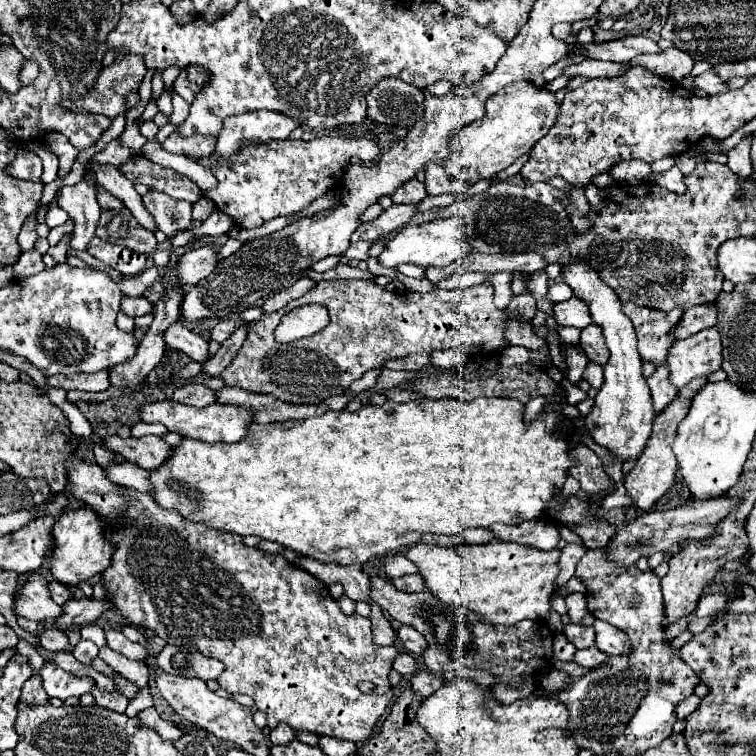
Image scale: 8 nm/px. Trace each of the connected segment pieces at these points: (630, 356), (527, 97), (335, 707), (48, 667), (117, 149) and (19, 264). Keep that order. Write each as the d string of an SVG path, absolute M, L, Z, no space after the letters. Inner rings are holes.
M573 264L567 270L563 270L565 282L571 286L573 294L589 304L589 312L593 318L593 324L603 328L603 336L607 340L607 348L611 352L609 362L605 368L605 384L595 396L595 406L587 414L585 424L593 436L593 440L609 450L613 450L621 460L635 458L643 452L645 442L651 434L651 424L655 418L653 412L653 400L649 394L647 380L641 372L641 358L637 350L637 338L631 320L623 314L621 302L617 294L599 280L597 272L589 268L587 264Z
M513 82L499 90L486 102L485 118L475 120L451 136L451 154L441 162L429 162L425 166L427 194L463 194L481 178L493 178L497 172L511 166L521 154L529 152L539 138L555 124L559 114L559 102L555 94L539 90L533 82Z
M77 452L69 454L67 456L67 480L69 480L69 490L71 494L89 504L95 514L99 514L99 518L105 522L105 538L115 546L115 552L113 552L113 558L111 558L111 566L105 568L101 572L101 582L105 586L105 594L111 598L111 604L117 608L119 616L127 622L127 624L135 624L137 628L143 626L143 628L151 628L155 630L155 634L159 638L163 638L167 644L185 644L185 646L193 646L197 648L203 656L211 656L211 658L217 658L221 660L225 666L227 666L227 672L223 672L217 682L223 690L227 692L243 692L243 694L249 694L253 700L255 700L255 706L257 710L263 710L267 712L267 726L269 728L277 728L279 722L291 726L293 730L307 730L307 732L313 732L317 736L335 736L335 738L343 738L343 740L351 740L351 742L365 742L367 738L371 738L373 734L373 728L377 724L377 720L381 718L381 714L385 712L385 708L389 706L391 702L391 688L389 688L389 672L393 668L393 660L395 656L399 654L395 646L375 646L373 638L371 638L371 622L369 618L363 618L359 614L353 614L353 616L345 616L339 606L337 606L337 600L331 598L329 590L323 586L323 582L319 582L313 574L305 572L303 568L297 568L293 564L289 564L283 556L279 554L269 554L257 546L247 546L243 542L243 536L239 534L231 534L231 532L223 532L223 530L213 530L209 526L203 526L203 524L193 524L193 522L187 522L183 520L183 516L179 516L177 512L173 510L167 510L167 508L161 508L159 504L155 504L153 496L151 494L143 494L139 490L131 490L127 486L119 486L115 482L111 482L107 478L107 472L103 470L101 464L97 464L95 460L87 460L83 456L79 456ZM359 682L373 682L377 686L377 694L363 694L359 690Z
M47 662L41 670L41 680L43 680L43 688L49 696L59 698L59 700L67 700L71 696L79 698L87 692L91 692L91 686L95 686L95 680L85 676L71 676L65 670L61 670L57 664Z
M113 140L109 146L105 146L103 152L95 154L91 158L91 162L99 162L99 164L113 164L115 168L125 164L127 160L131 158L131 150L129 148L123 148L117 140Z
M27 250L27 252L21 252L19 260L13 264L13 272L17 278L27 278L27 276L33 276L37 272L41 272L45 266L43 266L43 260L41 260L41 254L37 250Z

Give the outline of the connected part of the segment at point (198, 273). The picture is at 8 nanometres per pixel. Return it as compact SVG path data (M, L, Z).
M203 246L187 250L177 262L177 278L185 288L195 286L199 280L207 278L217 264L215 248Z

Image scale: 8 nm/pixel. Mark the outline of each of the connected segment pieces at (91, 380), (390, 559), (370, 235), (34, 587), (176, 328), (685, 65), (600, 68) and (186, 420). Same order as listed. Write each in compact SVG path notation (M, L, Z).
M99 370L99 374L69 374L69 376L49 376L49 384L63 390L83 390L83 392L105 392L111 382L107 380L109 370Z
M389 554L389 556L385 556L385 558L381 560L379 572L381 572L385 578L399 578L399 576L417 572L417 566L415 566L413 562L409 562L403 554Z
M393 204L391 208L383 210L383 214L367 224L361 224L361 238L359 240L377 240L383 234L391 234L401 230L403 226L407 226L411 222L411 218L415 216L419 204Z
M33 574L15 596L13 612L15 616L23 616L29 620L37 620L37 622L47 622L61 614L61 606L57 606L51 600L49 590L47 590L47 580L39 574Z
M179 320L167 328L167 334L163 334L163 338L167 346L185 352L187 356L191 356L191 360L207 360L207 340L187 330Z
M667 48L661 54L653 56L639 56L631 62L633 66L643 66L659 76L671 78L675 82L681 82L685 76L689 76L693 68L693 58L677 48Z
M583 60L579 64L571 64L563 70L565 76L587 76L587 78L613 78L625 72L631 64L627 62L603 62L603 60Z
M159 400L151 404L143 404L139 410L139 416L143 422L161 422L167 426L167 430L177 432L187 438L195 438L201 442L217 444L217 442L239 442L245 436L247 426L251 424L251 410L243 406L223 406L223 404L211 404L205 408L193 408L183 406L173 400Z

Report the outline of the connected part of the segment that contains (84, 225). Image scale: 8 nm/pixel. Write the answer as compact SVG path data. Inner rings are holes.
M87 174L87 180L81 180L75 186L63 186L59 190L57 206L63 208L75 220L71 248L77 252L85 252L89 242L95 238L95 226L101 214L101 208L95 198L93 174Z

